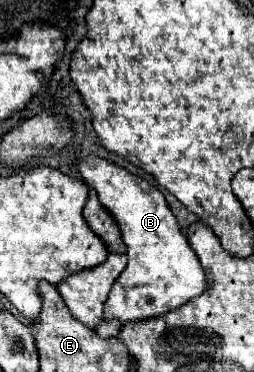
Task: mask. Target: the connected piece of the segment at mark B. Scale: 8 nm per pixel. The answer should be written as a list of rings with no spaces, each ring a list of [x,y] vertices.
[[[99,156],[77,160],[71,164],[71,170],[79,172],[81,180],[97,192],[99,202],[115,218],[127,246],[127,268],[119,274],[105,300],[105,318],[129,322],[159,316],[187,304],[207,288],[201,262],[189,248],[185,234],[179,230],[173,212],[157,188]]]

